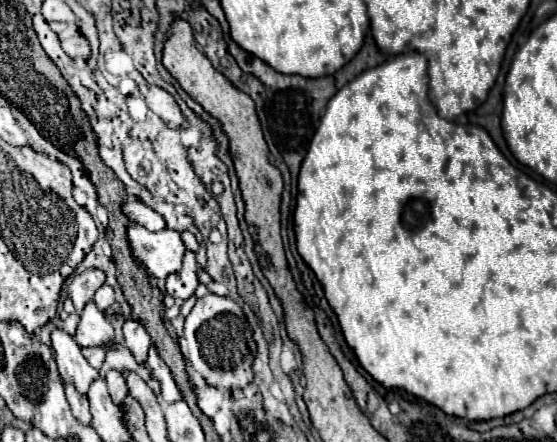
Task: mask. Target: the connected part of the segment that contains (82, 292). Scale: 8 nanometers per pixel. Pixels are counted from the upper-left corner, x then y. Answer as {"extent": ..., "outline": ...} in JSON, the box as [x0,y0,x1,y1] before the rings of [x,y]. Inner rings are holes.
{"extent":[68,268,106,314],"outline":[[[90,268],[80,276],[74,276],[70,286],[68,286],[68,294],[70,300],[76,306],[76,312],[80,314],[86,306],[86,302],[90,302],[94,298],[94,292],[106,282],[106,274],[98,268]]]}

